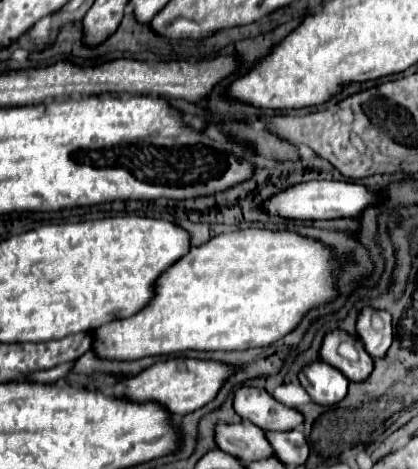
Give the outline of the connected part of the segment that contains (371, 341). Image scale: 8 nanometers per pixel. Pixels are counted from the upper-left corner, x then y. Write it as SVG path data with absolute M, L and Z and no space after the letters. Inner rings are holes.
M371 307L363 309L359 313L357 319L357 333L365 345L365 351L369 351L369 355L373 359L381 359L387 355L391 341L393 341L393 331L391 331L391 315L387 311L375 311ZM373 315L377 315L383 321L383 329L373 329L371 327L371 319Z

